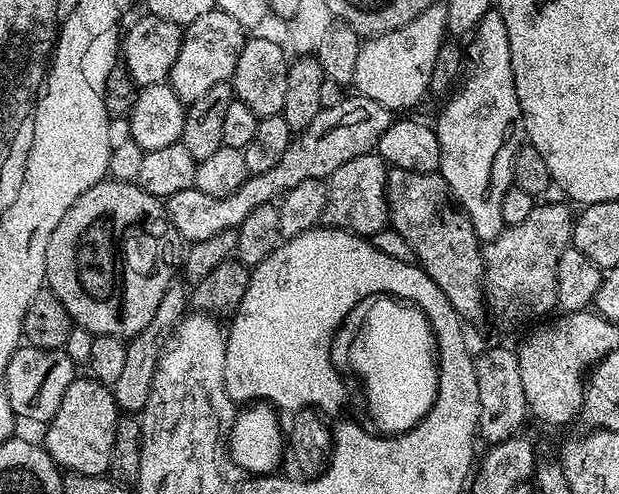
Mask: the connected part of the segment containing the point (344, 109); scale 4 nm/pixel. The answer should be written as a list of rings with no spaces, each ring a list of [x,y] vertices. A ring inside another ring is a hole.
[[[358,93],[348,94],[337,105],[324,107],[313,121],[309,121],[304,131],[292,138],[289,149],[285,149],[281,161],[277,161],[269,173],[250,176],[237,193],[231,193],[229,197],[209,197],[209,193],[190,187],[170,195],[165,201],[167,212],[180,240],[193,244],[205,237],[213,237],[213,233],[234,231],[243,224],[245,217],[249,217],[249,213],[253,213],[253,209],[257,209],[257,205],[275,203],[285,192],[293,189],[293,185],[301,185],[301,181],[309,179],[326,180],[337,165],[345,165],[345,161],[353,161],[353,157],[372,154],[392,121],[393,115],[388,108]]]

